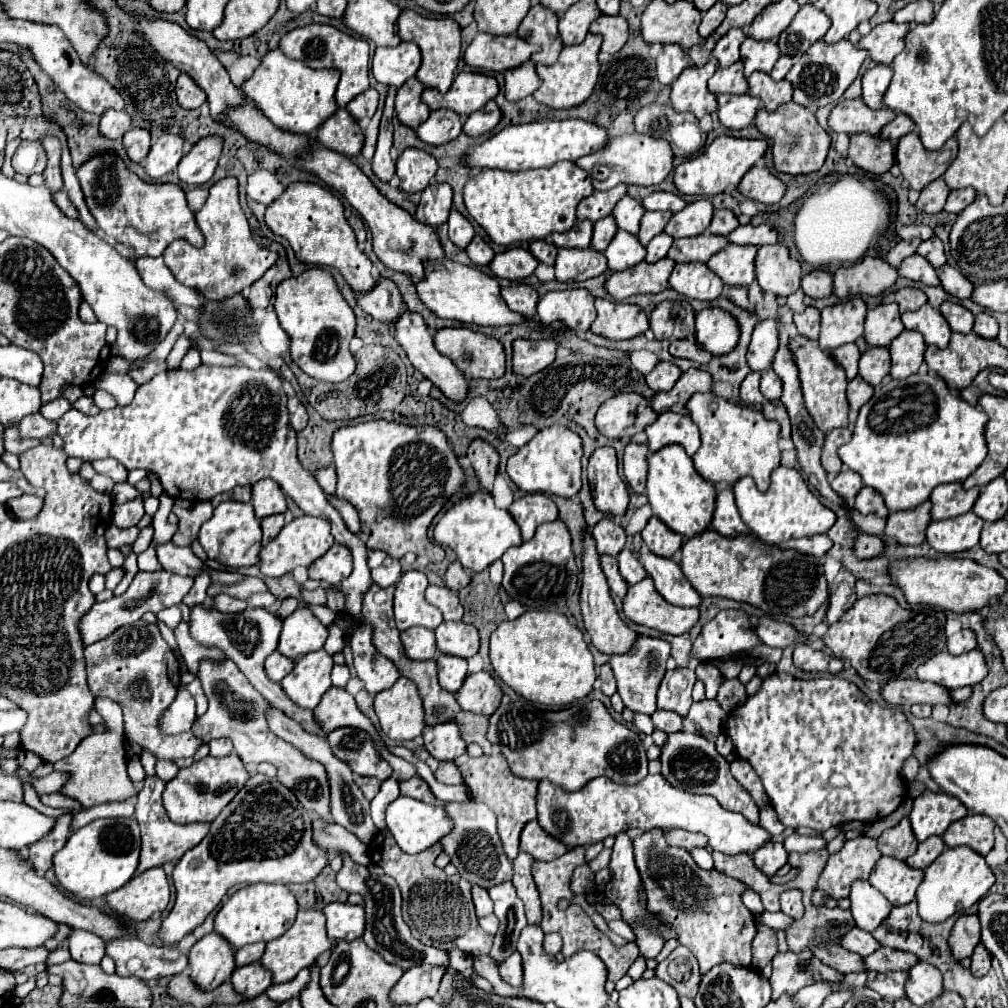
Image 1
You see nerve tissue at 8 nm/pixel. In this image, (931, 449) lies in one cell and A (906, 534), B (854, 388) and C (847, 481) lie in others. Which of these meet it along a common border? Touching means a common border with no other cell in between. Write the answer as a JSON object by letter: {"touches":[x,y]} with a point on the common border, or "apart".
{"A":{"touches":[908,509]},"B":{"touches":[866,401]},"C":{"touches":[855,472]}}

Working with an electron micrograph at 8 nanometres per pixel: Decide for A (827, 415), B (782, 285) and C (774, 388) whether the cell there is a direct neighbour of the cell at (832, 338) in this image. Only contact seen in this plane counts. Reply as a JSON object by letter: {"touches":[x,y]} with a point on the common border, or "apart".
{"A":{"touches":[821,348]},"B":"apart","C":"apart"}

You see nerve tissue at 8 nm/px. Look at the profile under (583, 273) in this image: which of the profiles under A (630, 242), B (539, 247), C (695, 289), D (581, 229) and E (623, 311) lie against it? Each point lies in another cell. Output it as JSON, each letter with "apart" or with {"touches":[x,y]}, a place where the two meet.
{"A":{"touches":[605,259]},"B":{"touches":[555,258]},"C":"apart","D":{"touches":[574,247]},"E":"apart"}

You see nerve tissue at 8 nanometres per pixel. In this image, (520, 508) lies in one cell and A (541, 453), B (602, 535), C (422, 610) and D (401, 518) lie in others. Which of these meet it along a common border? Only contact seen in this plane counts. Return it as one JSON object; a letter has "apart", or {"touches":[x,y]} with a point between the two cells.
{"A":{"touches":[539,492]},"B":"apart","C":"apart","D":"apart"}

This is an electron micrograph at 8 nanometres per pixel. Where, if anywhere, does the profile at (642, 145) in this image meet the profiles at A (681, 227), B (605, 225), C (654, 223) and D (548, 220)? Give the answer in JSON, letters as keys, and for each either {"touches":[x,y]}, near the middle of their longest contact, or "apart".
{"A":"apart","B":"apart","C":"apart","D":{"touches":[585,173]}}

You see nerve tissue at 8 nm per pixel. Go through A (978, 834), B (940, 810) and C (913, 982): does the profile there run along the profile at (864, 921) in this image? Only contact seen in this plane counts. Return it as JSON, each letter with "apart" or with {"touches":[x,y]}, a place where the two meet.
{"A":"apart","B":"apart","C":"apart"}

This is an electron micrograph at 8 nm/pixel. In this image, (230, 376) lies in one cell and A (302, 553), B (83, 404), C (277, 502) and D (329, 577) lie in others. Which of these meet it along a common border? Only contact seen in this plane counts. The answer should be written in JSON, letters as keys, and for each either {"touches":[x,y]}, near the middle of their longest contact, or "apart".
{"A":{"touches":[327,521]},"B":{"touches":[84,413]},"C":{"touches":[273,481]},"D":{"touches":[352,559]}}

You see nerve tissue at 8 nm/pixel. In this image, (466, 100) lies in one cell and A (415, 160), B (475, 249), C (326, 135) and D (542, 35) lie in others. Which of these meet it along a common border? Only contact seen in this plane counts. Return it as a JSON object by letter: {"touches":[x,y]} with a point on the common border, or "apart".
{"A":"apart","B":"apart","C":"apart","D":"apart"}

